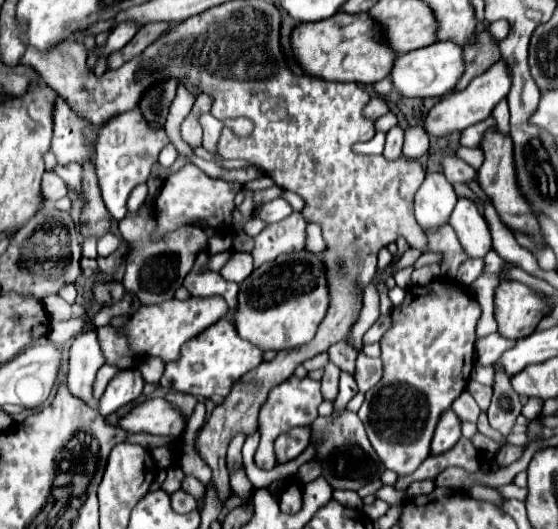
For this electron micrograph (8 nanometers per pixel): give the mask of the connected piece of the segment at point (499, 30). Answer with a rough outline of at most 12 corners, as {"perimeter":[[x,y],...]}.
{"perimeter":[[496,21],[489,31],[498,41],[507,37],[510,31],[507,21]]}

